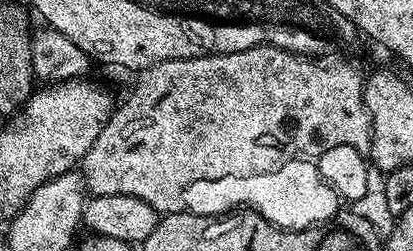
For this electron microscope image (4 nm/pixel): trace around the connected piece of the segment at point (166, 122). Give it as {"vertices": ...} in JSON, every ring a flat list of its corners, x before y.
{"vertices":[[257,45,251,49,244,51,236,51,235,53,210,53,206,57,189,57,188,59,176,59,175,61,165,61,164,63,156,63,151,69,141,70,140,77,142,82,135,87,130,93,130,98,126,102,119,104,114,110,114,114,110,117,110,121,104,127,104,131,100,131,100,135,96,135,96,143,92,143,92,147,87,151,80,162,80,172,83,181,86,182,86,188,93,196,99,197,100,195,132,195,136,199,144,199,144,203,148,203,153,207,159,215,167,213,194,213,204,214,206,216,221,216,223,213,231,212,236,208,246,206,253,212,259,213,262,217,268,219,275,226,280,229,288,230,302,230,312,226,312,215,306,213,306,203,296,203,296,191,294,191,294,183,286,183,286,163,288,158,307,158,317,159,322,153,328,151,332,147,340,147,341,144,354,145,356,148,363,151,370,148,370,136,372,135,372,123,370,122,370,112,364,101,362,94,362,87,364,84,364,73,361,73,354,65,349,65,346,61,322,61,326,59,315,59,310,55,303,55,300,53,289,53,280,47,272,47,271,45]]}

